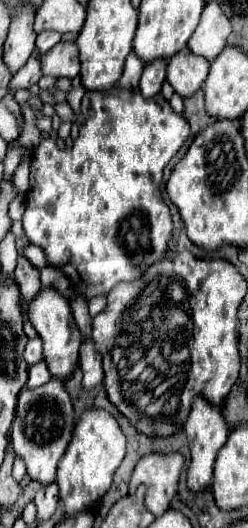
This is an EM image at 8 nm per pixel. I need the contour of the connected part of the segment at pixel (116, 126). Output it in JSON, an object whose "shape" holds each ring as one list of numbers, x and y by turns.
{"shape":[[121,86,117,90,113,90,113,92,87,92,83,96,81,112,83,112,85,120,79,126,79,138,73,142,73,146,61,148,61,146,57,146,55,140,43,138,41,144,33,150,33,156,31,156,31,188,27,192,27,212,23,216,23,230,25,230,25,234,27,234,31,244,37,244,37,246,43,248,45,258,47,258,47,266,61,270,71,280,75,290,85,300,91,300,93,296,107,294,113,286,117,286,121,282,133,282,133,280,141,278,143,272,151,264,159,262,159,258,165,256,167,242,169,242,171,214,169,214,167,204,163,204,163,198,161,198,163,168,169,164,169,160,179,152,183,142,187,140,187,136,189,136,189,122,181,114,175,114,173,108,169,106,169,102,161,94,157,94,157,96,147,100,147,98,141,96,139,90,125,90]]}

